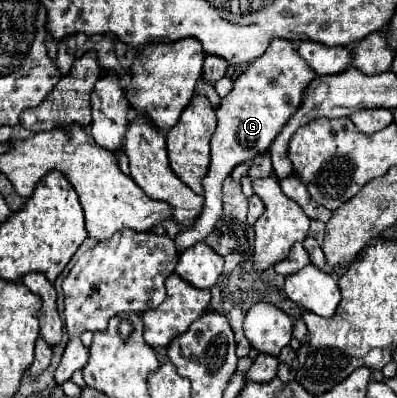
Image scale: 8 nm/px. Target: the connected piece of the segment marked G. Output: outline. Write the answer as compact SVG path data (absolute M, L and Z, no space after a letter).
M275 38L271 40L267 52L259 56L259 60L253 60L247 70L233 82L231 92L221 100L221 106L217 108L217 128L211 138L211 164L207 176L203 178L203 210L191 226L181 226L179 234L175 236L175 246L179 252L185 252L197 242L203 242L215 230L215 222L219 222L223 216L223 180L227 180L237 164L251 160L255 154L261 154L271 146L295 108L299 108L303 88L313 78L315 72L311 72L305 60L297 54L295 44L283 38Z

